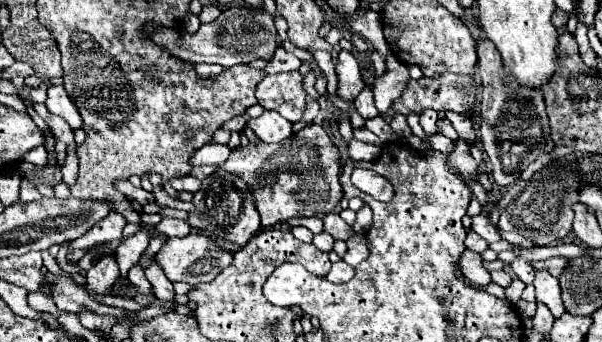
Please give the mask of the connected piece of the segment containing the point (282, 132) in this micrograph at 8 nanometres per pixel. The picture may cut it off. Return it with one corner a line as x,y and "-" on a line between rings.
265,111
261,117
249,119
247,125
263,143
281,143
293,135
293,123
273,111

